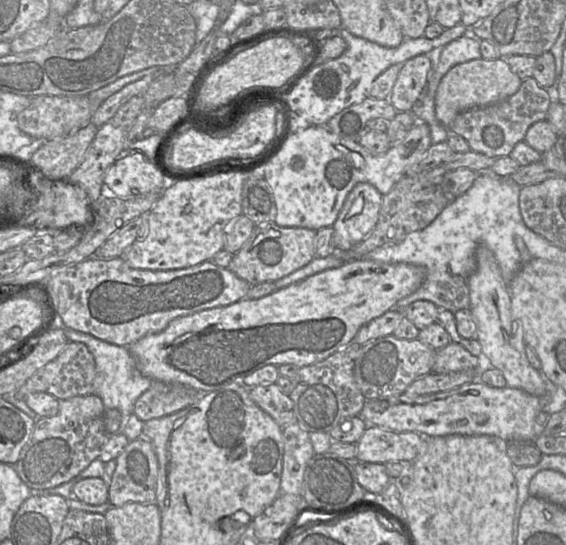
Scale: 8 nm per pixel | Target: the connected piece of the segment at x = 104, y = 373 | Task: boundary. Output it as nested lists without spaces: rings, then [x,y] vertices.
[[[65,327],[63,330],[69,341],[83,343],[93,355],[96,376],[92,386],[92,394],[100,397],[105,409],[117,409],[121,413],[120,430],[123,431],[128,418],[133,414],[135,402],[151,386],[153,380],[141,374],[128,347],[108,343],[71,328]]]

